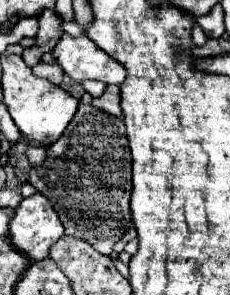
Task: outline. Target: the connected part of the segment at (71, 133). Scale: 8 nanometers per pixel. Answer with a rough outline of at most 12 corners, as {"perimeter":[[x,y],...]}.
{"perimeter":[[80,104],[30,168],[64,234],[132,228],[124,122]]}

